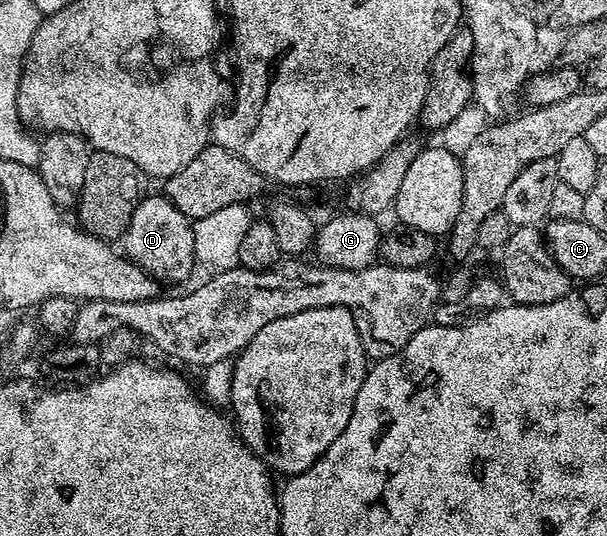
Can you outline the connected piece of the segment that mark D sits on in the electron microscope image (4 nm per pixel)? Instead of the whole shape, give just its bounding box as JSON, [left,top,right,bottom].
[120,193,196,283]

